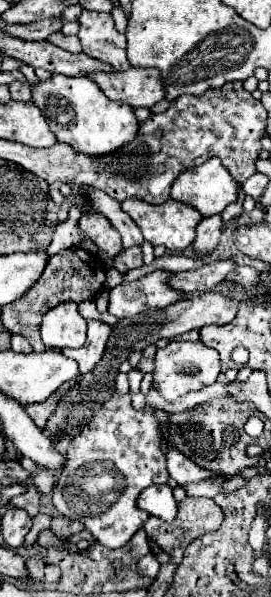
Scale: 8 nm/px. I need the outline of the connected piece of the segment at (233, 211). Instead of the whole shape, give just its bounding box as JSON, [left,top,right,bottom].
[221,187,246,222]

